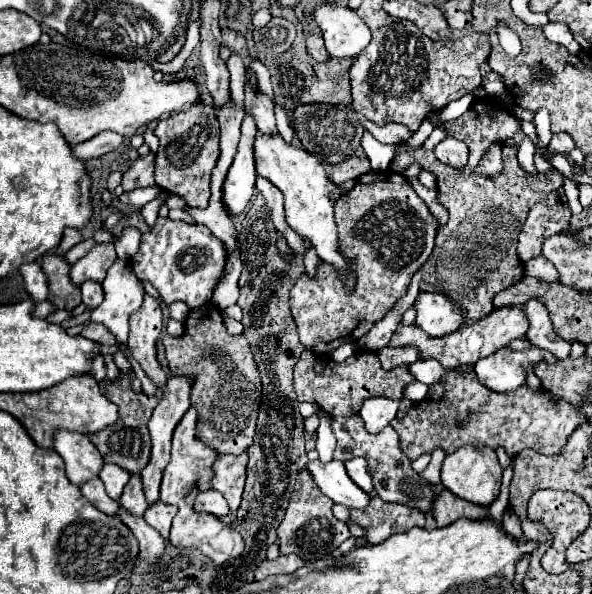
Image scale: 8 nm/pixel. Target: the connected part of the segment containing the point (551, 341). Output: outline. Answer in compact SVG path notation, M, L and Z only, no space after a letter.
M529 300L523 304L523 310L529 318L529 332L527 332L527 340L543 350L553 352L557 358L565 358L571 352L571 344L561 340L555 330L553 324L549 320L549 310L545 310L545 304L541 304L541 300Z

